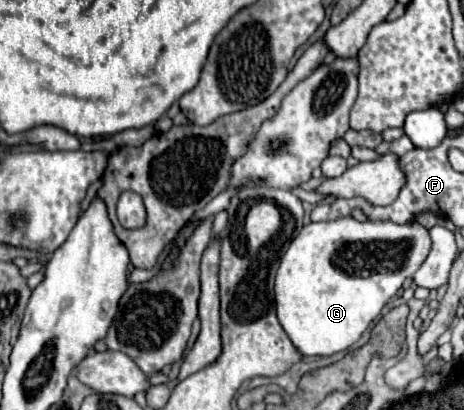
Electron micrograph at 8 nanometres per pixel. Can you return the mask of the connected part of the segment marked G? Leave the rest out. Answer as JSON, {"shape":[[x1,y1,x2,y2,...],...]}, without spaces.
{"shape":[[346,217,338,221,310,223,290,243,276,273,274,301,278,321,302,355,322,357,340,353,360,339,360,335,368,329,368,325,382,311,388,299,398,293,404,279,416,273,428,251,430,235,428,229,422,227,418,221,406,225,398,225,392,221,360,223,352,217]]}

